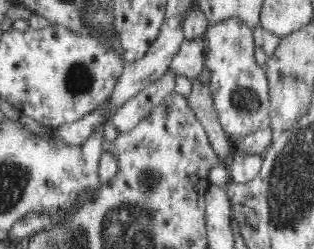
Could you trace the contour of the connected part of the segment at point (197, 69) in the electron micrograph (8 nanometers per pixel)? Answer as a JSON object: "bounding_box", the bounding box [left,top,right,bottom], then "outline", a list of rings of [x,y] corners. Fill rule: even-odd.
{"bounding_box":[169,36,209,80],"outline":[[[204,36],[201,38],[185,40],[179,52],[173,57],[169,71],[177,75],[183,75],[188,80],[197,78],[204,69],[206,50],[209,48]]]}

